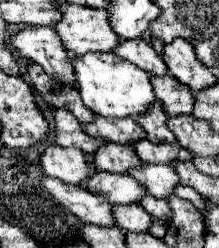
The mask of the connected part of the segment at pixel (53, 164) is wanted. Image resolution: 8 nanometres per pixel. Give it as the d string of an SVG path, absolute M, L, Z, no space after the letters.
M56 144L48 146L42 154L42 168L46 176L74 186L82 184L90 176L90 166L84 152L78 152L78 148L62 148Z

